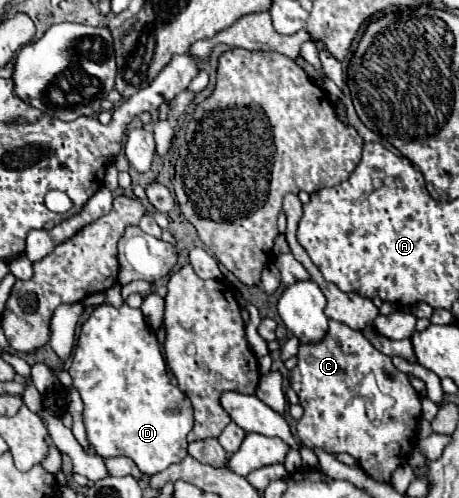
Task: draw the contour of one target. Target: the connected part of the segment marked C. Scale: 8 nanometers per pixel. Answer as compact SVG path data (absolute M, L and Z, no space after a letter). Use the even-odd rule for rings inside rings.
M336 322L336 334L330 330L320 342L312 344L300 344L300 350L296 354L296 368L290 370L290 384L296 390L300 404L304 408L304 416L298 422L298 436L306 448L324 448L330 454L346 452L356 458L360 468L372 476L378 482L388 482L390 474L400 466L406 464L406 456L416 446L416 428L420 420L422 405L421 395L414 390L408 376L394 368L390 362L390 356L376 350L360 330L352 330L350 326L344 326L342 322ZM372 372L376 378L378 392L366 392L362 394L360 384L364 378Z

